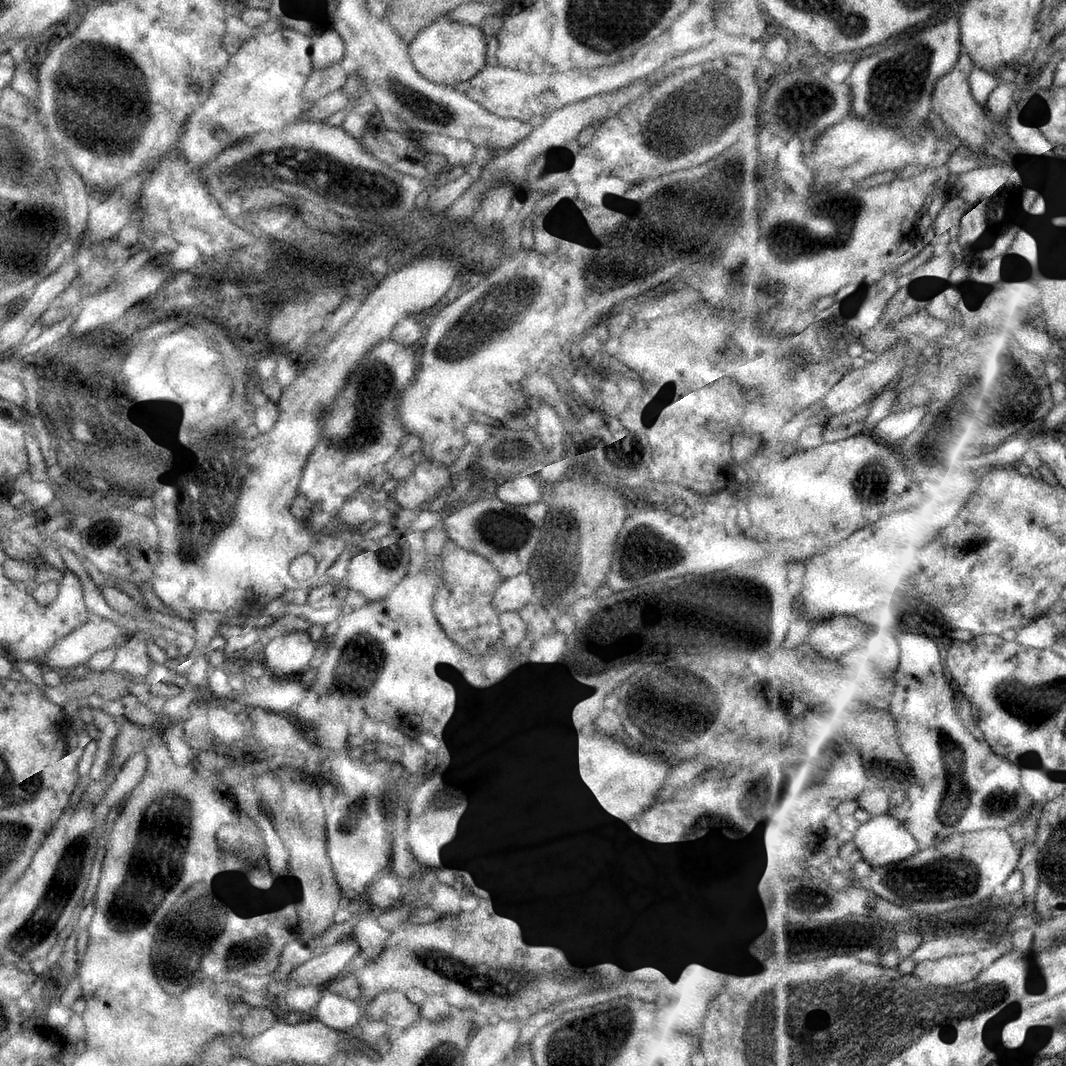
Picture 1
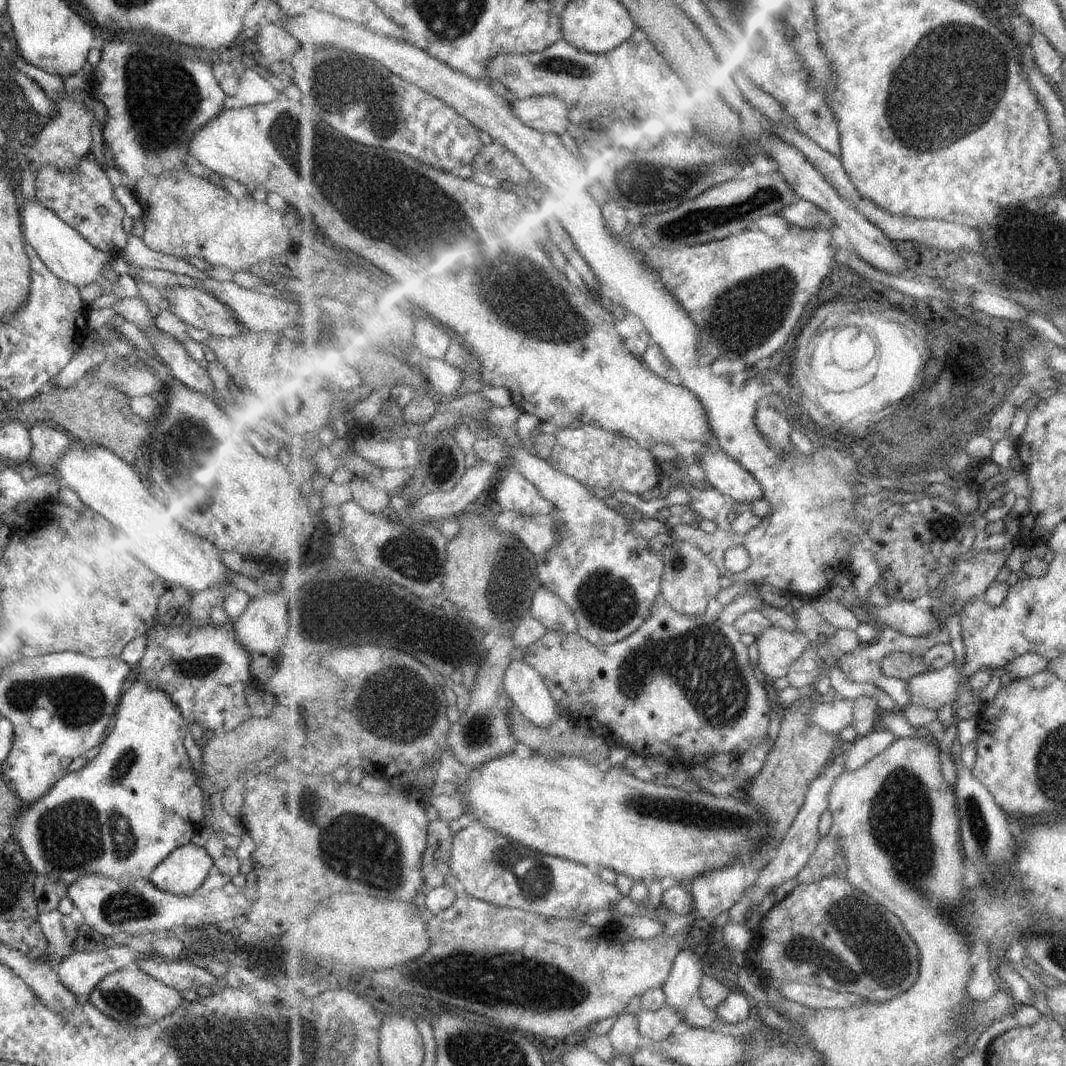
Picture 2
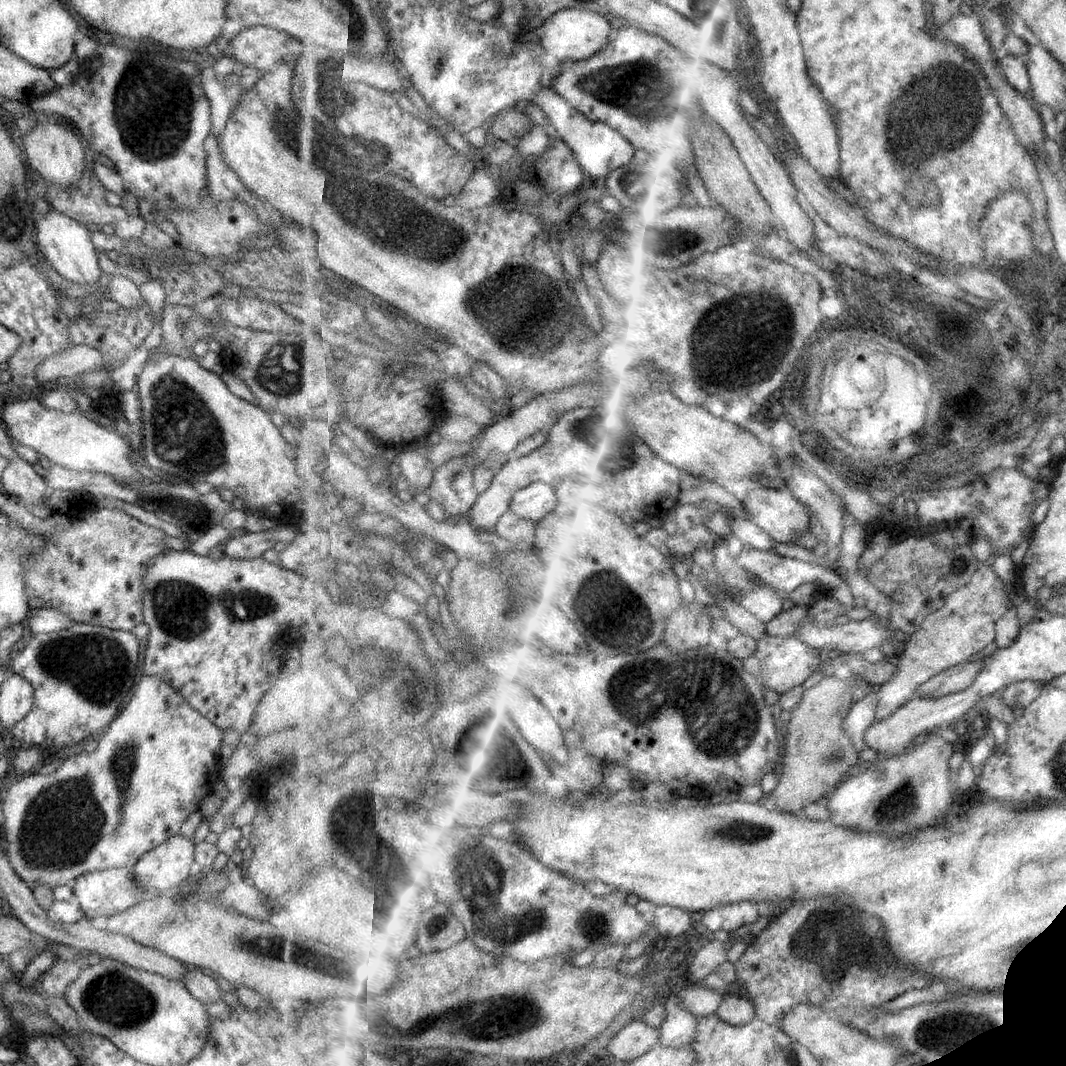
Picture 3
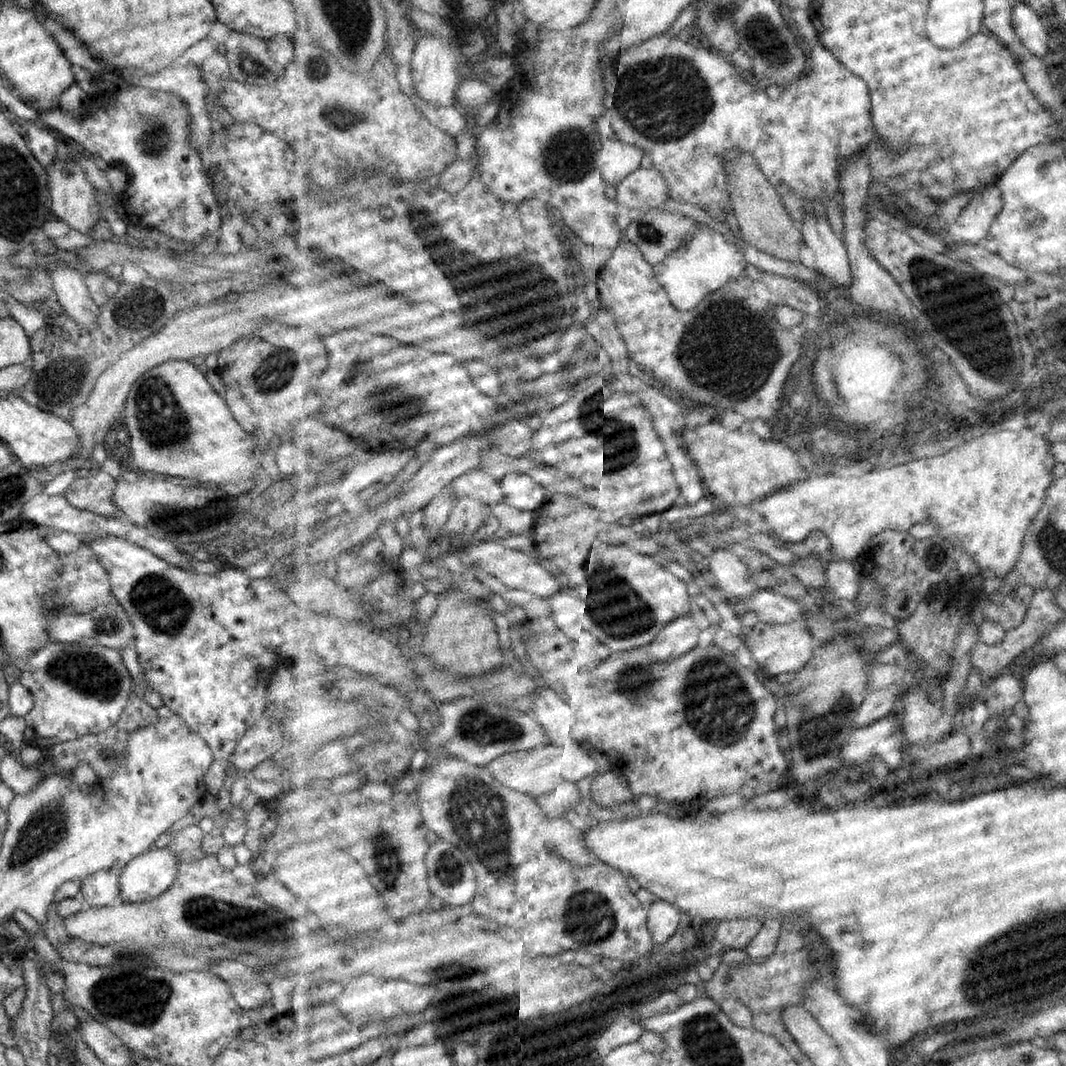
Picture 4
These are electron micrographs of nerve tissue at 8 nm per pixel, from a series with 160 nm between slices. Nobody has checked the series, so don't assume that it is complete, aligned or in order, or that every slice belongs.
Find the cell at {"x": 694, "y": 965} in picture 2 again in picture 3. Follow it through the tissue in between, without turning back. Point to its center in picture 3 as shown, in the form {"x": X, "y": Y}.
{"x": 680, "y": 1029}

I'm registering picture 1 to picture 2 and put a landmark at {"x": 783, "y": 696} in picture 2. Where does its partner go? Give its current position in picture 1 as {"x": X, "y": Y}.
{"x": 285, "y": 692}

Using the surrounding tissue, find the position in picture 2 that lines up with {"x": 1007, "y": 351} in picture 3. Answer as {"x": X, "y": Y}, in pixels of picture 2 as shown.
{"x": 1000, "y": 314}

